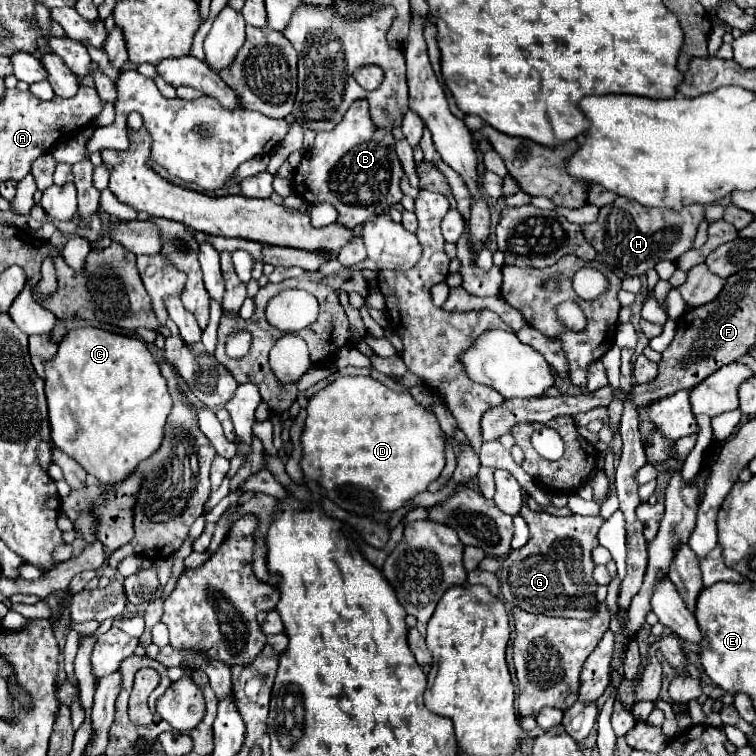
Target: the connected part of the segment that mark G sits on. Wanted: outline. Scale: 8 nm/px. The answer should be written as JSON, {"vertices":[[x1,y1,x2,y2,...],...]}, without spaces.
{"vertices":[[524,494,521,516,525,518,529,526,529,542,519,548,511,550,507,558,501,564,501,594,505,602,519,606,525,612,537,612,545,616,565,616,565,618,589,618,595,612,597,600,595,600,595,590,597,584,591,576,593,572,593,560,591,560,591,550,597,546,597,530,603,524,601,516,569,516,569,518,557,518,549,516,547,512,533,512,527,508,525,501,528,497]]}

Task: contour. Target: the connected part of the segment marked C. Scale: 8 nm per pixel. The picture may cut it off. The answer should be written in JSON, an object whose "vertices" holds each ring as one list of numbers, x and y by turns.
{"vertices":[[79,328,67,332,57,354,45,362,45,396,53,444,77,460,87,474,95,474,101,484,113,484,129,478,135,466,161,446,163,426,173,404,167,380,145,342,105,332,101,328]]}

